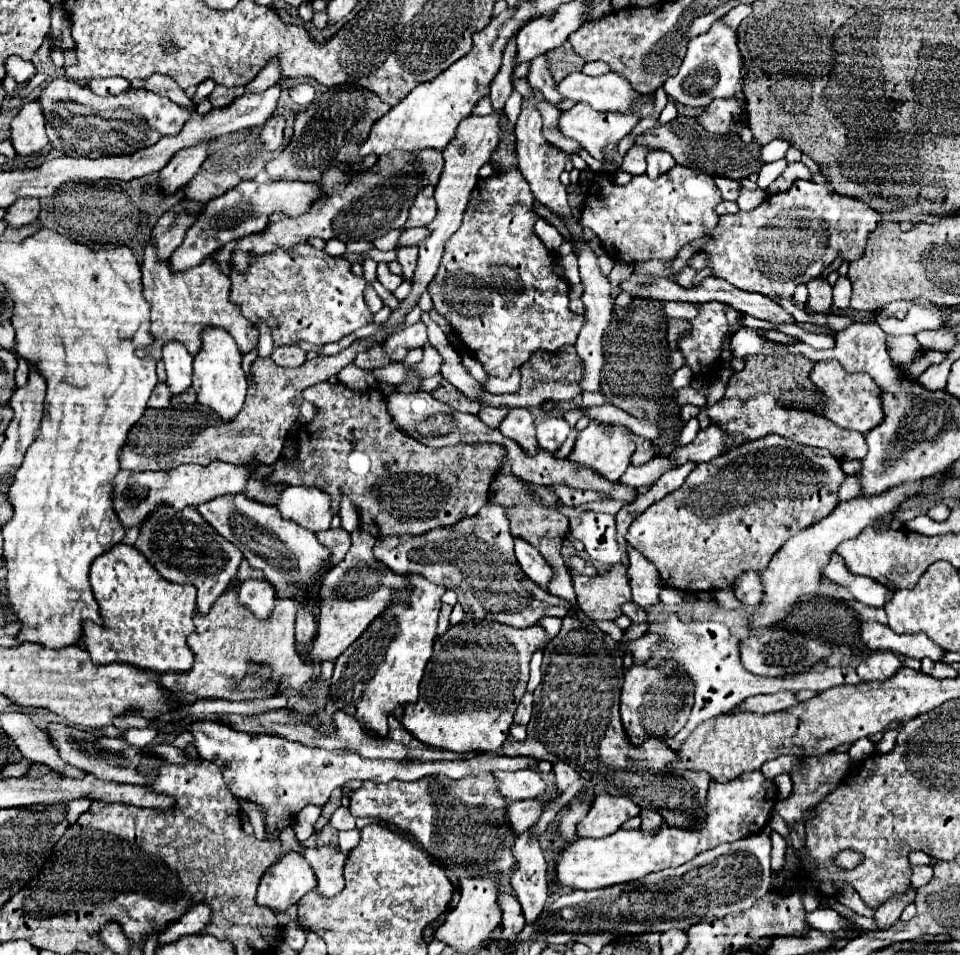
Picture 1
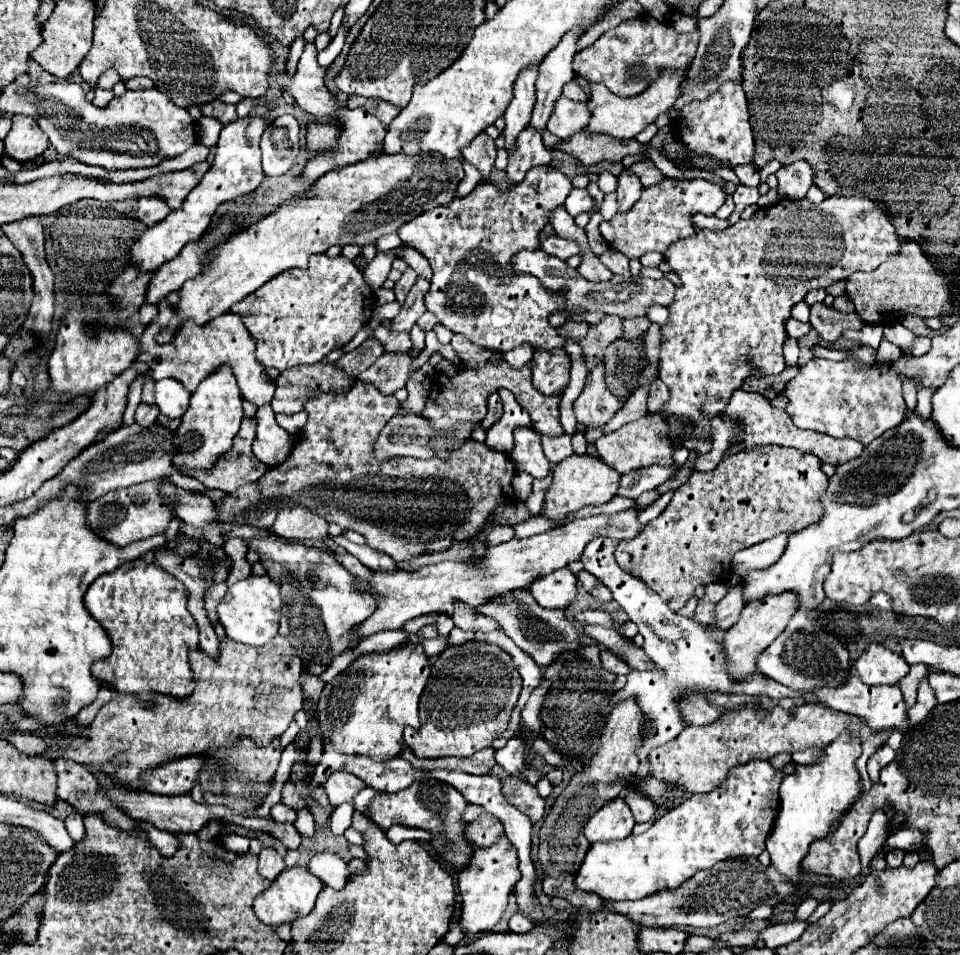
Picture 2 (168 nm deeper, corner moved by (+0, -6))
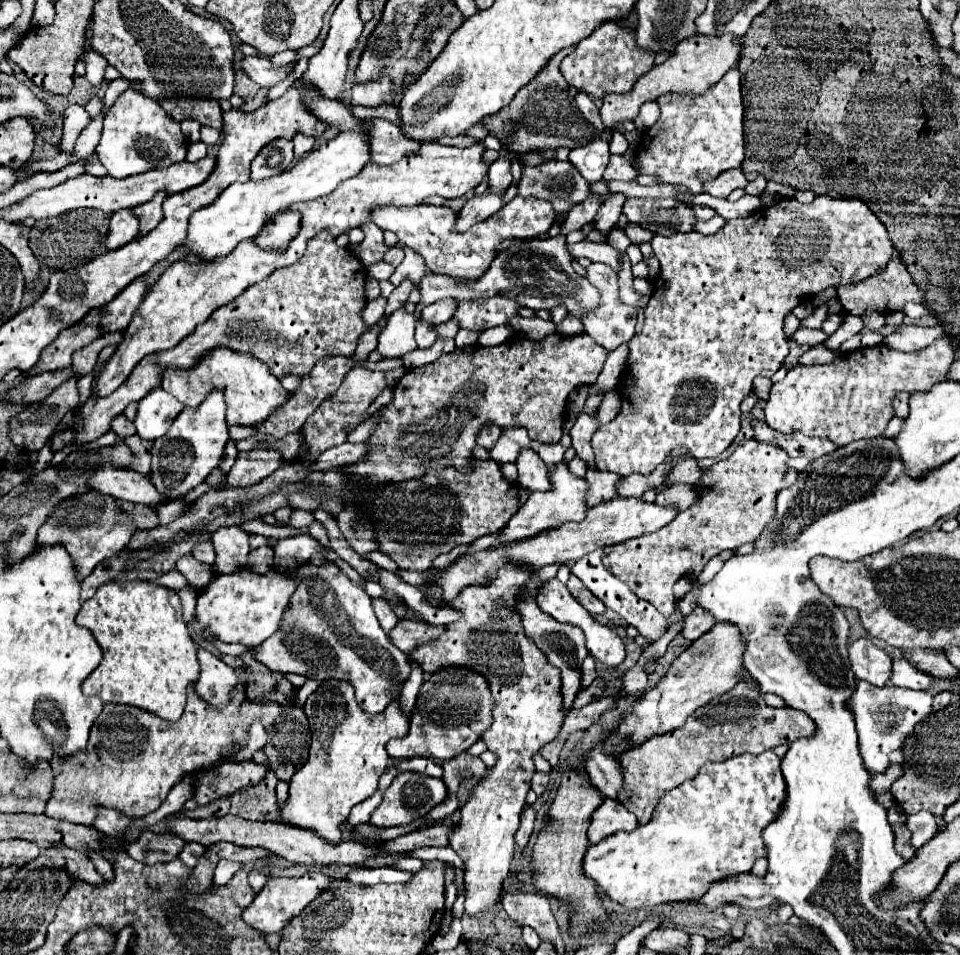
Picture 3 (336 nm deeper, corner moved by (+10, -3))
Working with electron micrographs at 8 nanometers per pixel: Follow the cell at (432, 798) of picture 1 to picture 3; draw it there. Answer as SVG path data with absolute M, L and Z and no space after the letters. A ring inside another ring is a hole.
M400 773L392 785L388 787L388 791L384 793L382 803L374 809L374 813L370 815L370 823L376 827L396 827L396 825L408 825L412 821L418 821L422 817L426 817L436 805L444 803L448 797L446 785L442 779L436 777L428 777L422 773Z

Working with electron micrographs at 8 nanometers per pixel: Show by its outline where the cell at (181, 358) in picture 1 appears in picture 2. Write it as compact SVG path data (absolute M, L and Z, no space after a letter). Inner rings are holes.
M166 378L154 384L154 404L168 420L180 418L188 410L188 400L190 392L178 380Z

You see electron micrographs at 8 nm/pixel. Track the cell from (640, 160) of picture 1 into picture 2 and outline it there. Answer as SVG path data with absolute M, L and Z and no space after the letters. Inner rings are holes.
M622 172L618 176L618 212L628 212L630 206L634 206L642 194L642 184L638 176L630 176L628 172Z

